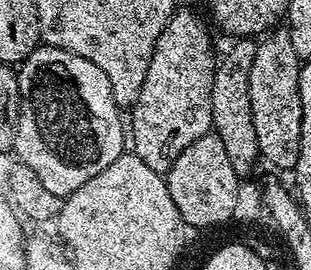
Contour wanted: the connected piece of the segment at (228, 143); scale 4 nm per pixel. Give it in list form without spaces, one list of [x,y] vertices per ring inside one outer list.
[[[240,38],[225,56],[219,57],[212,83],[212,132],[222,142],[234,174],[247,178],[261,163],[258,134],[254,134],[254,114],[250,106],[250,69],[254,67],[257,41]]]

